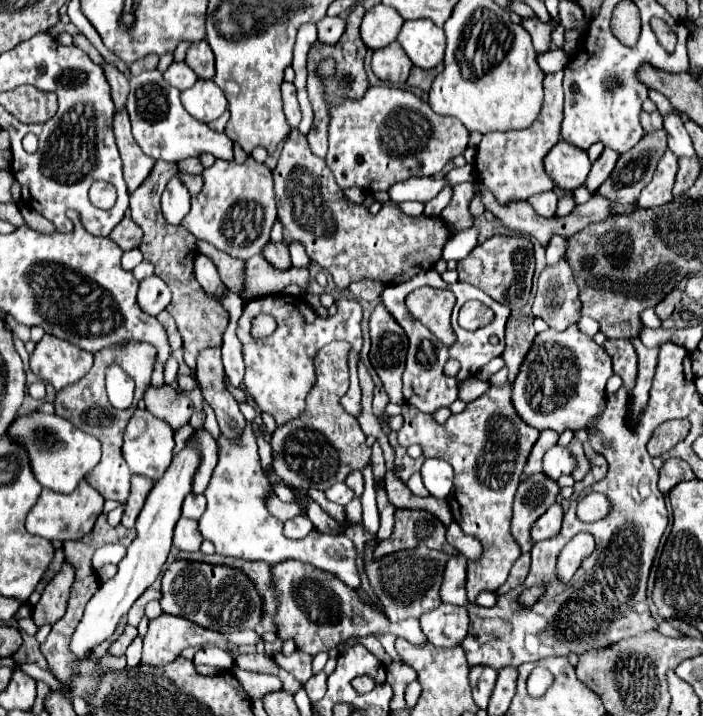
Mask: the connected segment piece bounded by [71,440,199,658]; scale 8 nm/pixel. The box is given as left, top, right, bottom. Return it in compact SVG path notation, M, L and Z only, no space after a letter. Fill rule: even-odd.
M187 440L187 446L179 452L177 458L173 458L165 476L155 482L139 518L137 518L137 526L135 526L137 538L127 548L127 556L119 562L119 572L115 574L115 578L101 582L97 594L89 600L85 614L83 614L83 620L79 622L79 626L73 634L71 652L75 656L85 658L85 654L89 650L93 650L95 644L109 638L115 632L115 626L121 620L121 616L129 612L133 602L159 576L159 572L161 572L161 568L163 568L163 564L169 556L169 548L171 548L171 540L173 540L173 528L175 528L175 522L181 516L183 498L191 492L191 480L193 480L193 474L197 470L197 462L199 462L199 454L197 454L195 446L191 444L191 440Z

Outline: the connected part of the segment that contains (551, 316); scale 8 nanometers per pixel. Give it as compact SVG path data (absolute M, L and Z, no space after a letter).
M561 258L557 266L545 268L539 276L539 288L533 302L533 316L543 318L549 328L565 330L575 324L581 314L577 284L569 264Z

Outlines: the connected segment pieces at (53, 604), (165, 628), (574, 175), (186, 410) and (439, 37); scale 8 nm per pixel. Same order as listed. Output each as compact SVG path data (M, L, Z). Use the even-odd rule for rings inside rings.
M63 564L61 572L45 586L41 600L37 602L37 606L33 608L33 620L37 626L43 624L55 624L67 608L67 600L69 600L69 590L75 578L75 570L71 564Z
M161 614L157 620L149 622L149 632L143 638L143 654L141 654L141 664L149 664L149 666L163 666L173 662L173 658L177 658L181 654L183 648L187 646L205 646L205 644L219 644L219 642L231 642L231 644L255 644L259 640L259 636L253 630L235 630L229 634L223 632L215 632L203 626L197 626L191 620L179 618L179 616L171 616L171 614Z
M559 140L543 160L545 172L553 184L565 192L573 192L583 186L591 170L591 162L585 150L577 150L567 142Z
M169 384L161 388L149 388L145 392L145 404L147 404L147 410L155 418L165 420L173 432L177 432L183 424L187 424L193 412L191 400Z
M427 18L407 20L397 36L411 62L419 68L435 68L443 60L445 34Z

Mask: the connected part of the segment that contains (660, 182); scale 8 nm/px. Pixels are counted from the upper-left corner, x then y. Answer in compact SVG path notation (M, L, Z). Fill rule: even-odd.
M667 150L653 174L653 180L649 182L649 186L645 186L645 190L641 190L639 196L639 208L651 208L651 206L661 206L673 200L671 196L671 188L675 182L675 174L679 168L679 158Z

